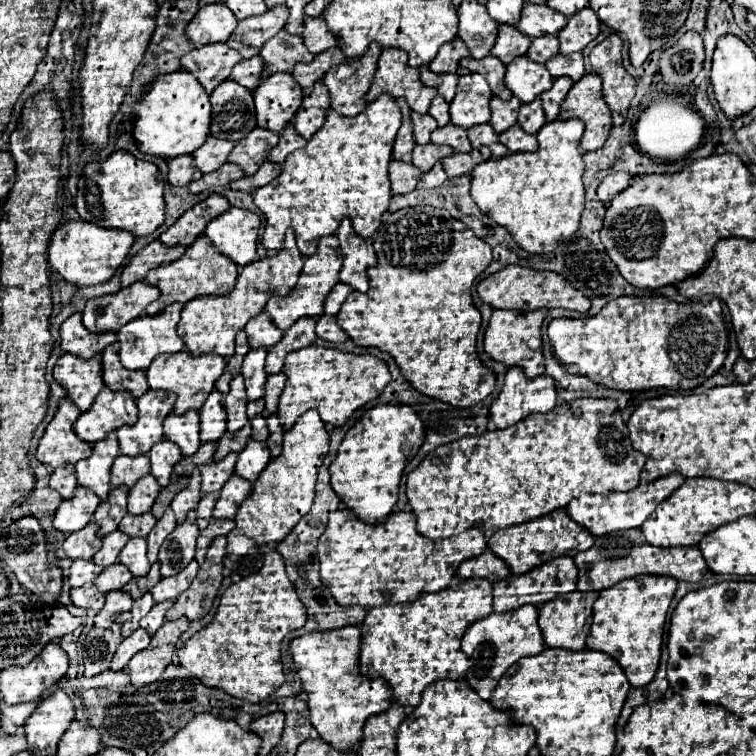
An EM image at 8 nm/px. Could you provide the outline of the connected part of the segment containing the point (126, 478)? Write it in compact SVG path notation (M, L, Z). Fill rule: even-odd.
M120 455L116 461L114 461L114 467L112 467L112 487L120 487L120 485L126 485L126 487L134 487L144 475L150 473L150 459L144 455L138 455L134 459L130 457L124 457Z

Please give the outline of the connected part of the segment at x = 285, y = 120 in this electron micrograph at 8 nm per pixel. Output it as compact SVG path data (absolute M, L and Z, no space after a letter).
M286 73L264 79L252 95L256 101L258 127L274 131L278 135L288 123L294 121L304 99L302 87L298 87L292 75Z

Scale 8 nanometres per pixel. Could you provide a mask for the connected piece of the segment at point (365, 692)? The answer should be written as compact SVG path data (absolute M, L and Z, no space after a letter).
M342 627L338 631L314 631L290 641L294 669L308 695L310 721L336 751L348 751L358 745L366 719L384 713L392 703L390 687L382 679L362 679L358 671L360 639L360 627Z

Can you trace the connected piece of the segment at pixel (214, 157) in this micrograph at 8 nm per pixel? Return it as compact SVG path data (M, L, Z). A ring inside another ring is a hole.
M210 137L198 151L194 151L192 157L194 157L196 167L202 173L212 173L212 171L218 171L226 163L226 157L230 155L232 149L234 149L234 143Z

